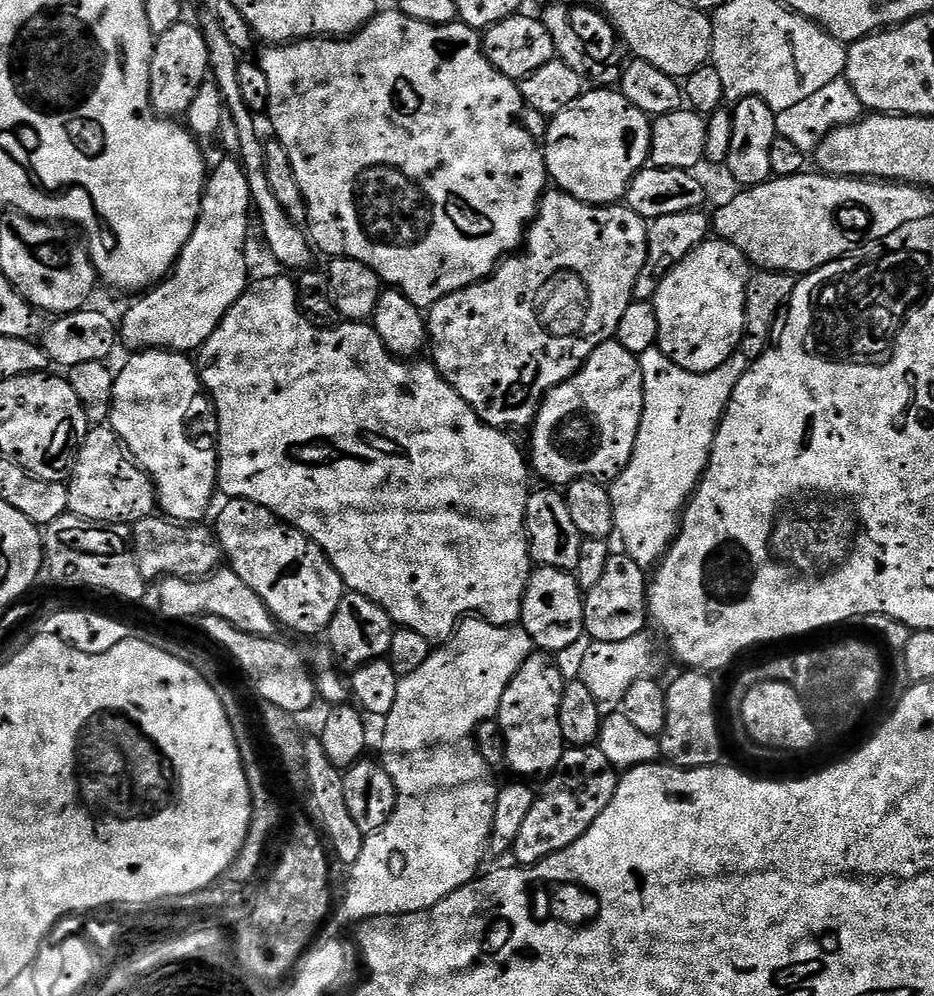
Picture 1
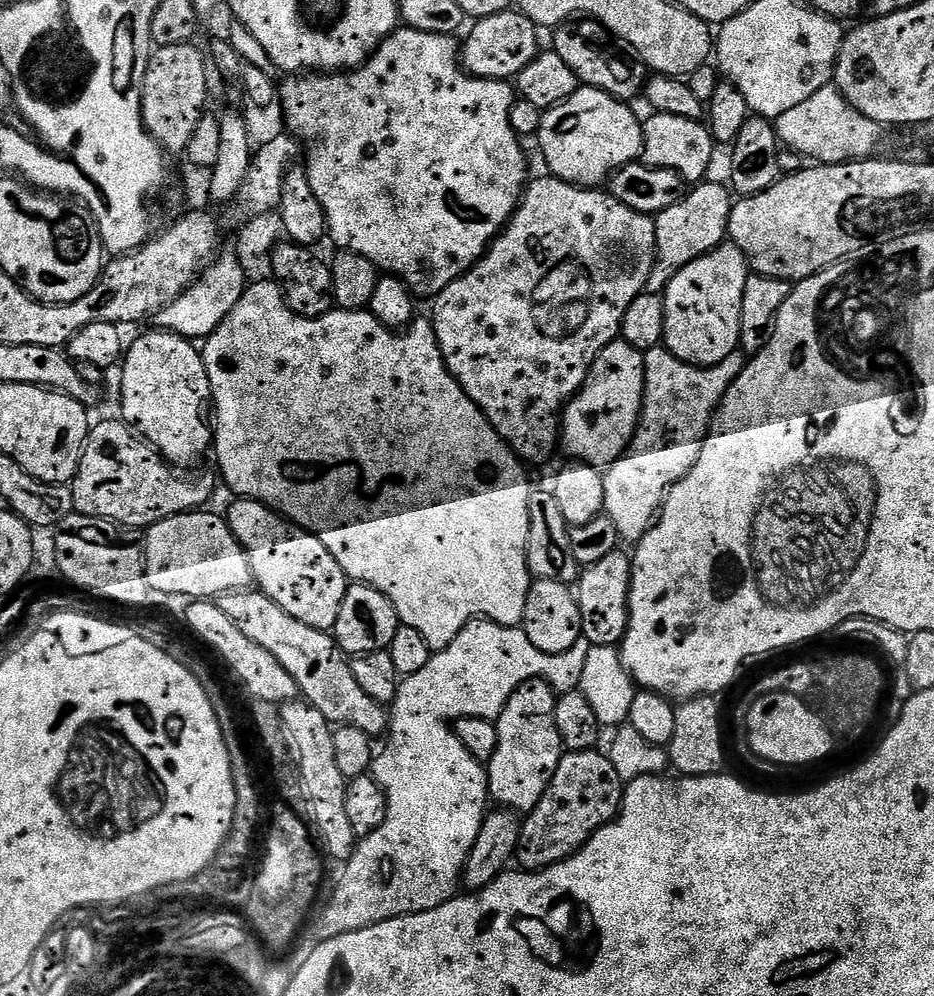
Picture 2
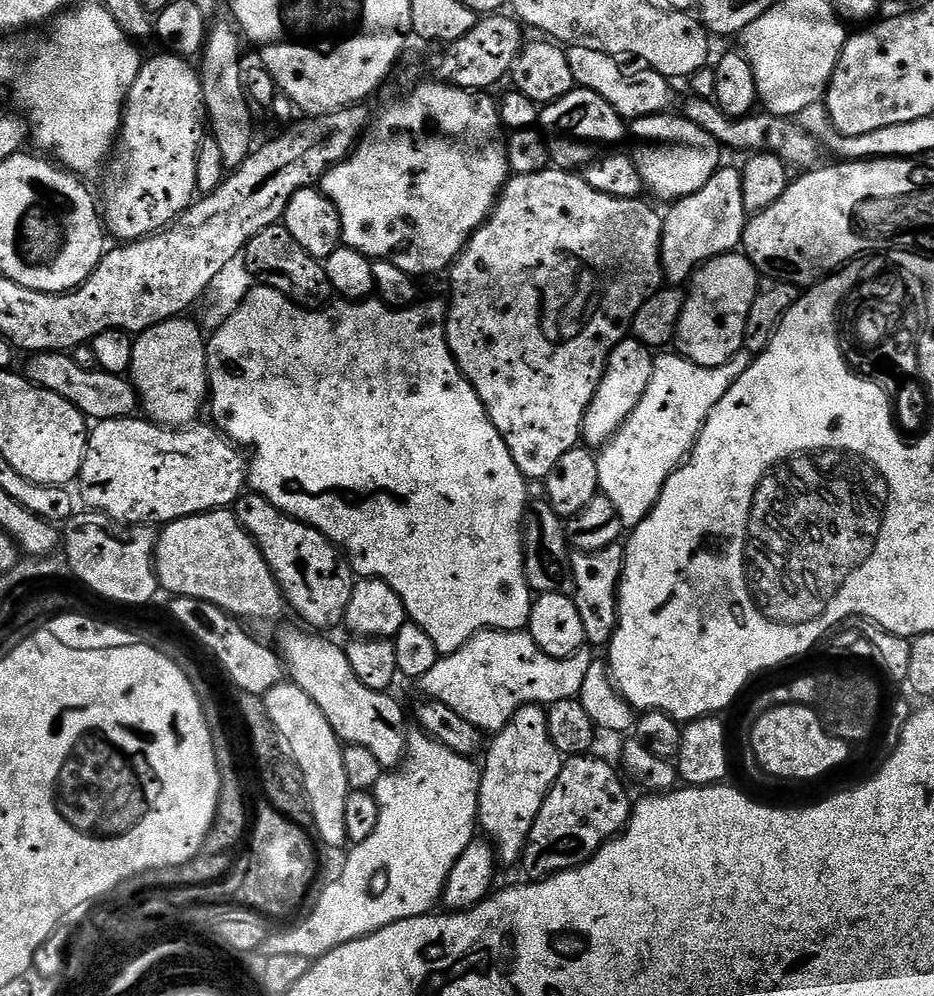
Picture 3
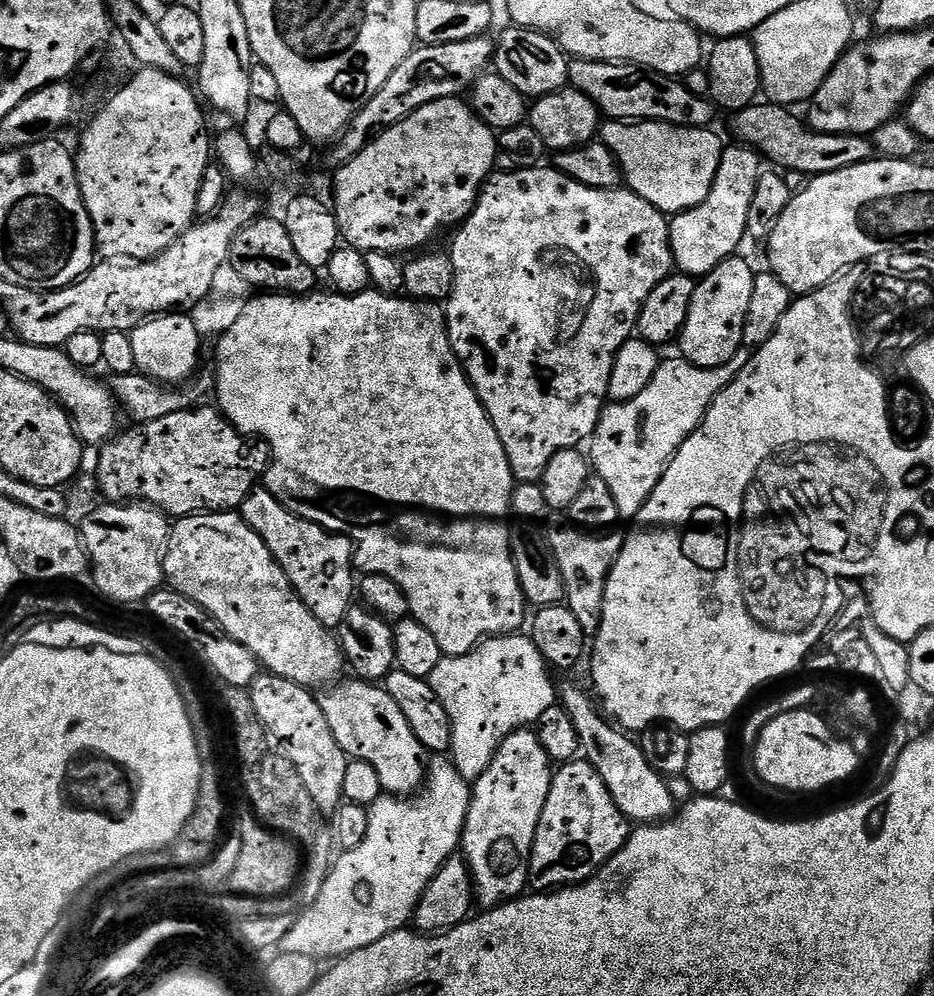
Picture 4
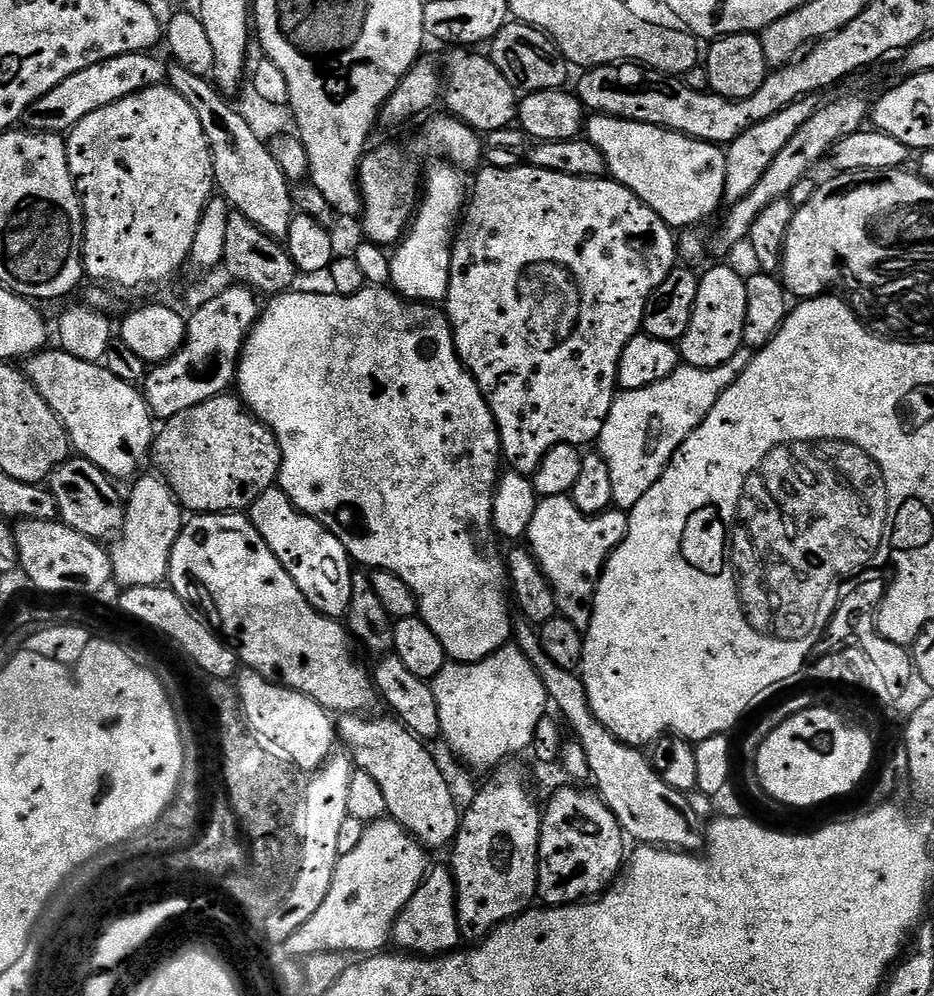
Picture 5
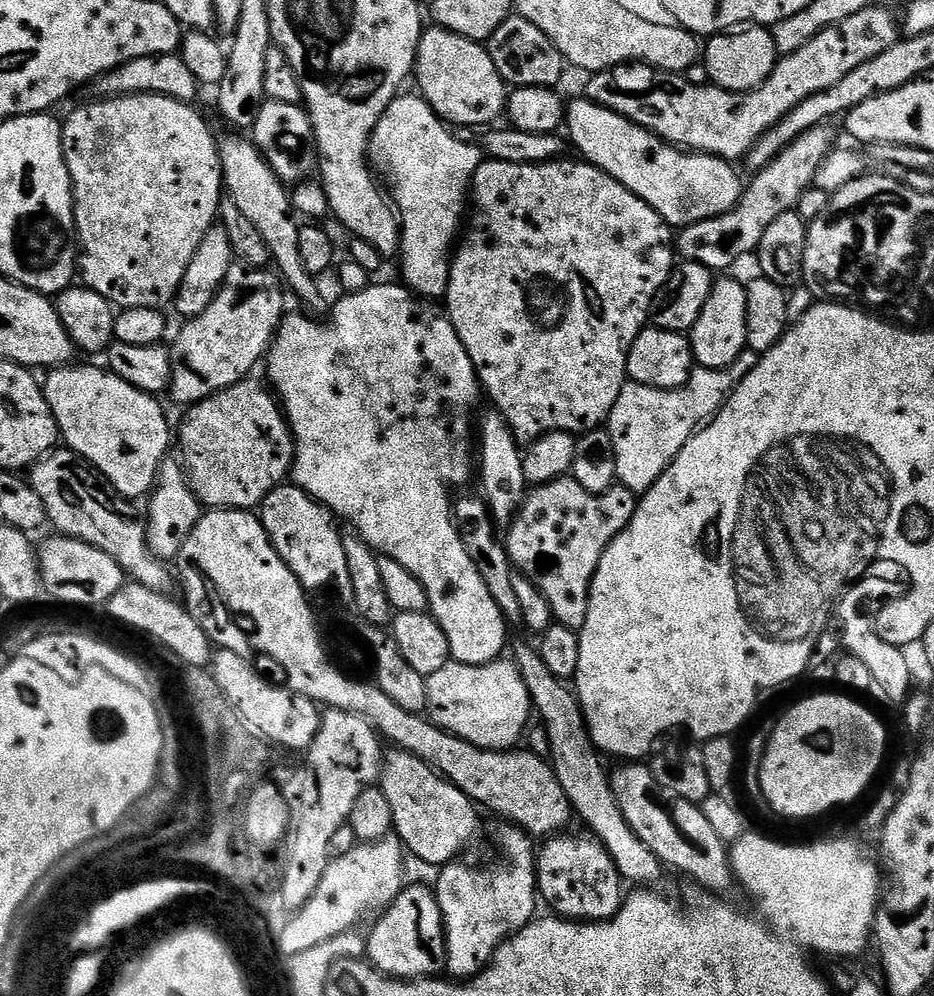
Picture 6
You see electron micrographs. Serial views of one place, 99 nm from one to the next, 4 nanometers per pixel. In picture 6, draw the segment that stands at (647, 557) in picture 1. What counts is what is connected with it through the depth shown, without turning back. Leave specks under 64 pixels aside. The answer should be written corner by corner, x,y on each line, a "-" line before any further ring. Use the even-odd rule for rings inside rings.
745,350
736,361
725,368
693,367
690,378
681,388
651,388
631,382
625,383
618,394
618,402
614,402
612,412
608,415
606,431
610,434
610,442
614,442
614,466
616,478
621,488
643,494
649,492
658,482
658,478
674,462
674,458
686,446
686,442
698,429
707,424
719,412
721,406
728,401
728,396
740,385
742,378
754,370
757,353

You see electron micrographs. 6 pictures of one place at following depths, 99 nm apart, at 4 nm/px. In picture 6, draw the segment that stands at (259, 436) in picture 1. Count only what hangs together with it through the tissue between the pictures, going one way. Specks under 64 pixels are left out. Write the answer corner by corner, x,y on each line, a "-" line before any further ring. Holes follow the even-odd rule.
373,283
366,290
361,292
349,292
339,297
341,300
331,305
330,315
325,324
319,324
319,319
313,318
311,315
303,314
304,316
292,316
292,314
285,315
280,322
280,329
276,331
276,336
272,339
272,347
268,350
266,357
266,365
268,364
268,376
271,387
274,389
275,395
278,397
284,415
288,418
288,427
292,430
292,438
296,441
296,450
292,462
292,471
290,473
291,479
294,481
297,488
300,488
306,494
314,497
319,504
323,504
333,517
339,518
341,521
347,522
351,527
356,529
356,533
362,537
365,542
370,545
380,556
389,556
394,558
394,562
399,562
405,570
410,570
410,574
414,574
414,578
418,578
418,582
422,582
422,586
428,595
428,607
430,614
438,622
438,626
442,626
442,634
446,634
446,642
448,643
448,650
451,659
458,664
489,664
491,660
501,659
503,650
506,648
506,641
509,639
508,631
509,625
504,619
502,610
498,610
498,602
494,602
494,598
490,598
490,590
486,590
486,582
482,582
482,574
478,574
478,566
474,566
474,562
470,562
470,554
466,554
466,546
462,546
462,538
456,529
456,522
454,519
454,496
448,493
448,488
460,488
472,476
472,468
474,472
474,424
472,428
472,411
476,408
476,403
479,402
480,396
482,400
482,389
480,381
476,378
476,368
470,362
470,354
466,354
466,346
462,346
462,342
458,338
458,334
454,330
451,320
448,319
445,309
443,307
435,308
433,301
428,298
421,298
413,294
403,283
397,284
376,284

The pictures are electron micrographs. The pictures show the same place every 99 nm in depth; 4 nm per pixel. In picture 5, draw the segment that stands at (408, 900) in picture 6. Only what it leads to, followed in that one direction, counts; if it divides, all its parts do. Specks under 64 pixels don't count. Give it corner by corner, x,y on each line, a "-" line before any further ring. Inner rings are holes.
429,867
424,880
418,886
418,890
414,890
410,902
406,902
406,906
398,914
392,927
391,943
397,944
400,947
397,949
401,953
429,958
439,958
449,952
455,952
461,947
462,937
458,926
458,910
456,909
456,883
452,877
451,867

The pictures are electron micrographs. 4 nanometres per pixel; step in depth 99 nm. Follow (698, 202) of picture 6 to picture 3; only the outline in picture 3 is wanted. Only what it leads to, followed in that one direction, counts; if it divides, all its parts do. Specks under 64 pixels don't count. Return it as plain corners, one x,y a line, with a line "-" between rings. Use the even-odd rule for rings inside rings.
661,114
658,116
644,116
641,120
633,120
630,124
630,140
632,136
633,148
630,149
632,163
636,165
640,175
641,185
648,188
660,200
675,202
702,190
706,182
716,173
717,168
721,167
720,153
722,148
716,140
706,131
699,129
694,122
684,119
683,115

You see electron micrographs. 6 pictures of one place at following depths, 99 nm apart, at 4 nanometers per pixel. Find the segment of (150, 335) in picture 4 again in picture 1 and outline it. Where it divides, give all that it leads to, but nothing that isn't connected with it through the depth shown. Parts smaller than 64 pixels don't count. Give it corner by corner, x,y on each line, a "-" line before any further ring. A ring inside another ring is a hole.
163,350
132,354
121,372
115,373
110,427
129,456
148,473
156,487
158,508
169,520
182,524
203,521
212,495
218,492
218,456
192,441
188,427
204,412
208,433
204,440
215,445
220,438
216,406
200,382
195,363
187,355

